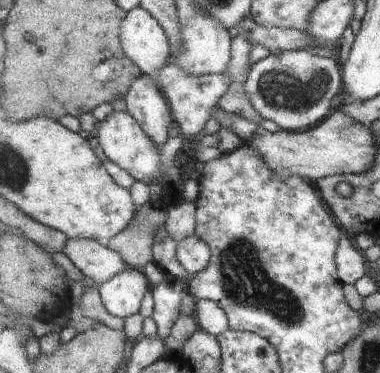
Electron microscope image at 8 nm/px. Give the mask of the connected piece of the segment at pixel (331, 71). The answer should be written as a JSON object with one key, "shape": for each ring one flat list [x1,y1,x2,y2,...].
{"shape":[[280,50,253,64,246,89,261,117,272,120,281,129,297,132,318,125,331,114,331,102,335,96,341,96,344,80,342,68,333,58,308,51]]}

